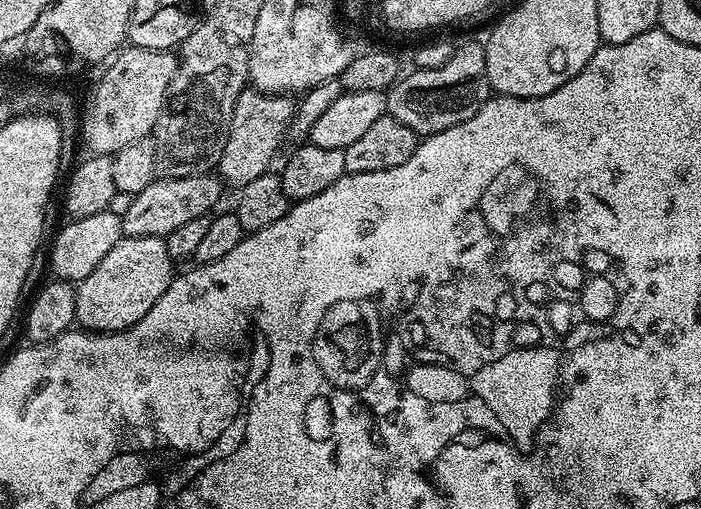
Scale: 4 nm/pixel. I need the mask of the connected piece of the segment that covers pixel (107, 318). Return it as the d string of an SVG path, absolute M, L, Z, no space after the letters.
M124 236L90 270L85 280L75 285L76 289L76 324L81 329L97 334L105 332L121 332L134 326L146 314L150 314L150 306L166 294L172 285L174 262L166 250L163 236L150 238L134 238Z

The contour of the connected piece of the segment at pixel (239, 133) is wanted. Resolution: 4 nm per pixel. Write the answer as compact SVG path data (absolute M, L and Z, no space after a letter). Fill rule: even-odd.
M245 90L234 102L234 110L228 127L226 146L222 150L222 158L218 165L218 176L232 190L246 186L246 182L254 182L263 172L273 167L272 159L280 148L280 143L290 132L290 125L295 116L297 105L291 95L269 96L266 92Z

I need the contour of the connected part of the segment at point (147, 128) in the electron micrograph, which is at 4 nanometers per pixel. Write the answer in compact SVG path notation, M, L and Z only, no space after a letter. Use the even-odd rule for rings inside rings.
M128 46L115 53L104 77L93 86L92 93L83 98L78 112L80 136L91 155L113 157L126 146L151 137L152 127L164 111L164 100L177 63L177 53L172 50Z

